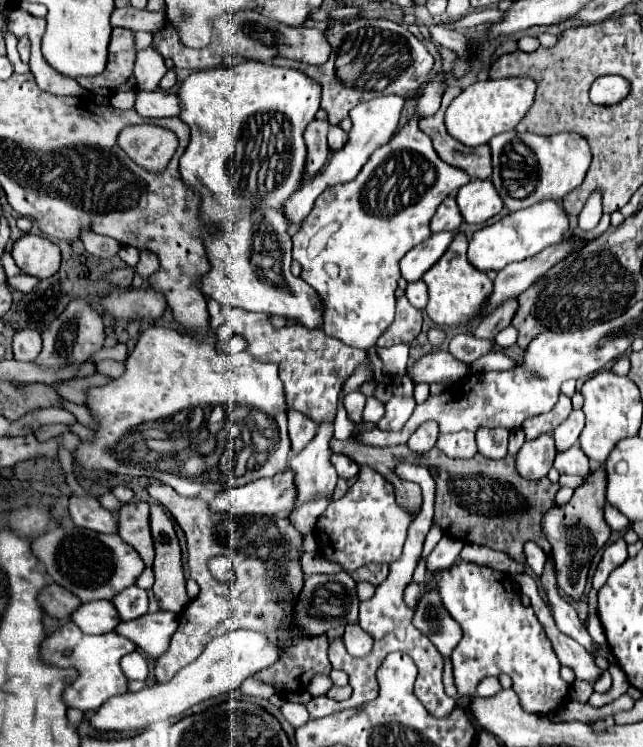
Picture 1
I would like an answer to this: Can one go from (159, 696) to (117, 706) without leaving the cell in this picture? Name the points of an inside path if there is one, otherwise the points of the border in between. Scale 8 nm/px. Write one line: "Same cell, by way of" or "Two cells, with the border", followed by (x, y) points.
Same cell, by way of (138, 705)

